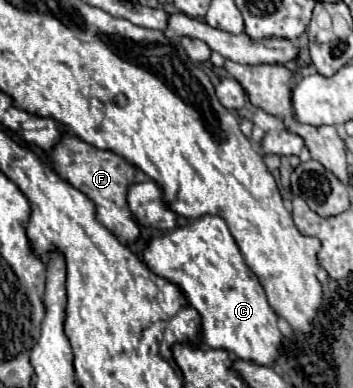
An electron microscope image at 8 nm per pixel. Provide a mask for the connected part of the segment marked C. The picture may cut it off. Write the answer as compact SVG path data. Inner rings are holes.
M203 216L183 226L183 230L179 228L161 238L153 238L145 250L145 264L157 276L177 284L187 302L201 314L201 342L233 352L233 356L257 366L277 362L283 338L277 328L277 314L269 306L259 278L245 264L223 218Z

